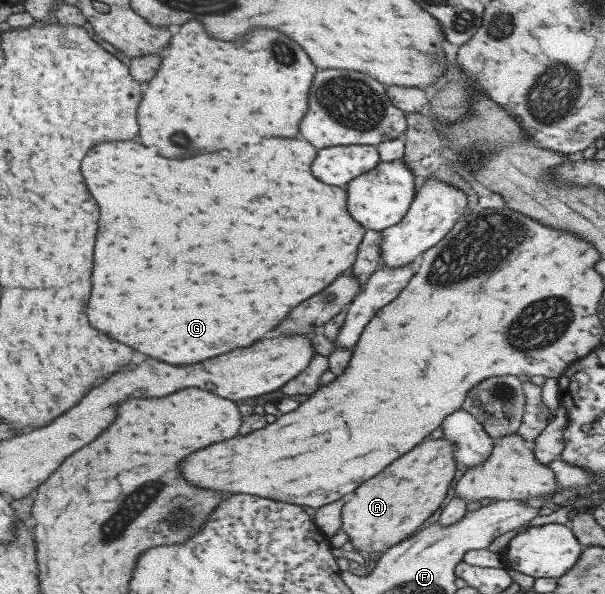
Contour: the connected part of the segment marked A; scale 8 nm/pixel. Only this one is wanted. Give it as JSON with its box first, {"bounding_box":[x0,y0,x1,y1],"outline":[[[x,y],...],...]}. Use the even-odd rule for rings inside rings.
{"bounding_box":[342,438,457,553],"outline":[[[449,438],[427,439],[417,449],[394,461],[379,476],[363,483],[342,509],[342,529],[348,534],[349,543],[360,553],[384,553],[389,548],[405,541],[437,511],[445,495],[457,477],[455,442]]]}

